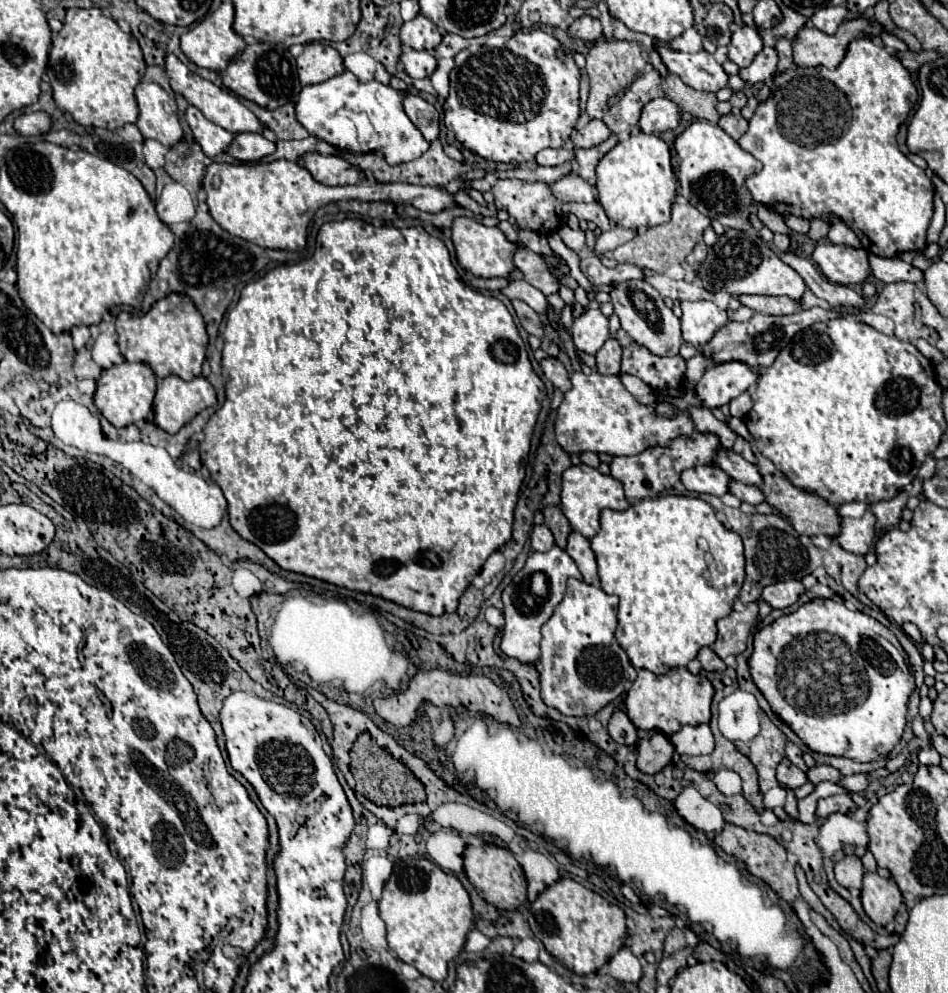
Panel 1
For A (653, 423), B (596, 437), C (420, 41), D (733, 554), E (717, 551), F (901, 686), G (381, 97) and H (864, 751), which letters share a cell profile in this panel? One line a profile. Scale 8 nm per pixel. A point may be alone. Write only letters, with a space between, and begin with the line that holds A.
A B
C
D E
F H
G

